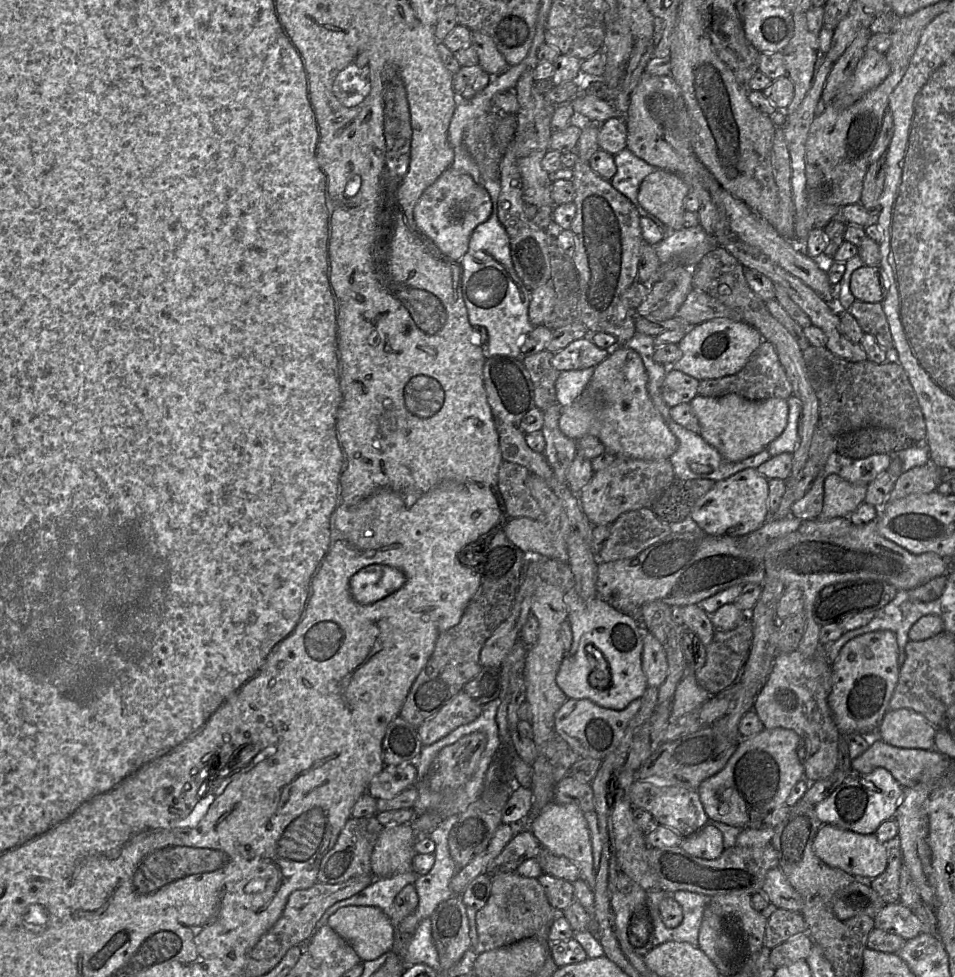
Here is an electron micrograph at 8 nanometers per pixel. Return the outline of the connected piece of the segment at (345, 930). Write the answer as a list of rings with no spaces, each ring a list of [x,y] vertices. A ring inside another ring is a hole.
[[[346,906],[327,922],[359,955],[361,961],[375,960],[394,946],[394,927],[388,916],[371,906]]]

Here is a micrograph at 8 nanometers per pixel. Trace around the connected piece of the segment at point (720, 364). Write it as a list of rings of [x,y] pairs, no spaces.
[[[712,319],[692,327],[686,333],[678,343],[680,358],[672,364],[672,369],[699,381],[731,376],[745,366],[762,341],[765,341],[762,335],[743,321]]]

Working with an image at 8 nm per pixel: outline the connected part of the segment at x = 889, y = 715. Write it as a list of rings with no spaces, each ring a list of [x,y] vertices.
[[[888,709],[875,736],[900,748],[932,750],[936,729],[922,714],[912,709]]]

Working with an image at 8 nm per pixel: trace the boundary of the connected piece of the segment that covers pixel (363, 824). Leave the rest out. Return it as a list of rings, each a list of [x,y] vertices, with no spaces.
[[[375,816],[350,818],[342,828],[335,845],[322,858],[317,883],[337,884],[371,873],[371,854],[383,825]]]

